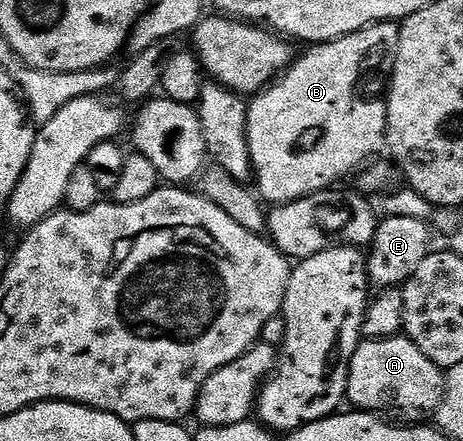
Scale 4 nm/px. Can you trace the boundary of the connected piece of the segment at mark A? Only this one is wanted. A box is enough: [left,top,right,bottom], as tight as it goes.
[346,335,446,414]

